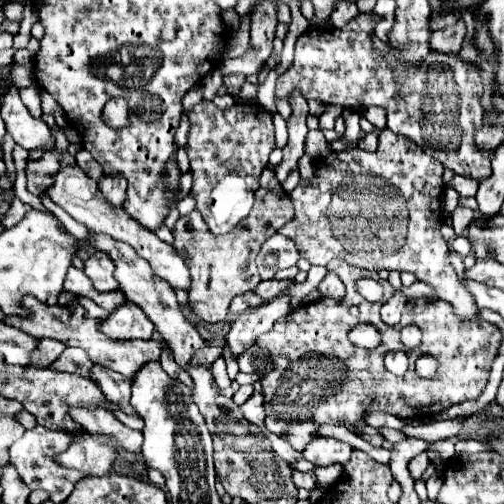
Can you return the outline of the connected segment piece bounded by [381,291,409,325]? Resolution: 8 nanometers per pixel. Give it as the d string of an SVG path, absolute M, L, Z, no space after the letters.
M397 291L397 293L381 307L381 319L383 319L385 323L395 325L397 321L395 321L393 317L399 317L399 315L401 315L401 311L403 311L403 307L405 307L407 301L409 301L409 299L407 299L401 291Z

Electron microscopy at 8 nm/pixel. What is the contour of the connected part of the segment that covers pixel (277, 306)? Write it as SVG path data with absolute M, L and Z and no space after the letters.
M287 293L275 297L273 301L267 301L255 309L249 309L245 313L241 313L229 333L227 333L227 343L233 351L233 355L237 357L243 349L251 347L255 343L255 339L263 333L267 333L275 319L283 319L283 315L287 315L291 311L291 297Z

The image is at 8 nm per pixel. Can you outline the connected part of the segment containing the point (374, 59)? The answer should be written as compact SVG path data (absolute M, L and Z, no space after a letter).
M361 13L353 21L349 21L343 29L335 27L313 27L307 29L295 45L295 61L291 69L287 69L277 79L275 97L289 101L293 89L301 89L305 99L315 99L325 105L341 105L343 109L365 109L371 105L383 107L387 111L387 129L395 131L397 135L409 137L411 141L419 143L423 151L431 157L439 159L443 167L455 171L457 175L485 179L491 175L491 159L483 155L483 151L475 143L475 133L483 127L483 77L481 69L473 61L463 61L459 53L437 53L431 51L429 61L421 61L419 65L411 65L405 61L397 47L389 45L385 55L377 55L373 47L373 31L375 25L381 21L375 13Z

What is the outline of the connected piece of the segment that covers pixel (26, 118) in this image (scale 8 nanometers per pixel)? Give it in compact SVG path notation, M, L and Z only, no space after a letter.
M13 89L3 97L1 115L7 127L7 133L15 139L17 145L29 149L53 149L53 139L47 123L41 117L33 117L29 109L21 103L17 91Z

